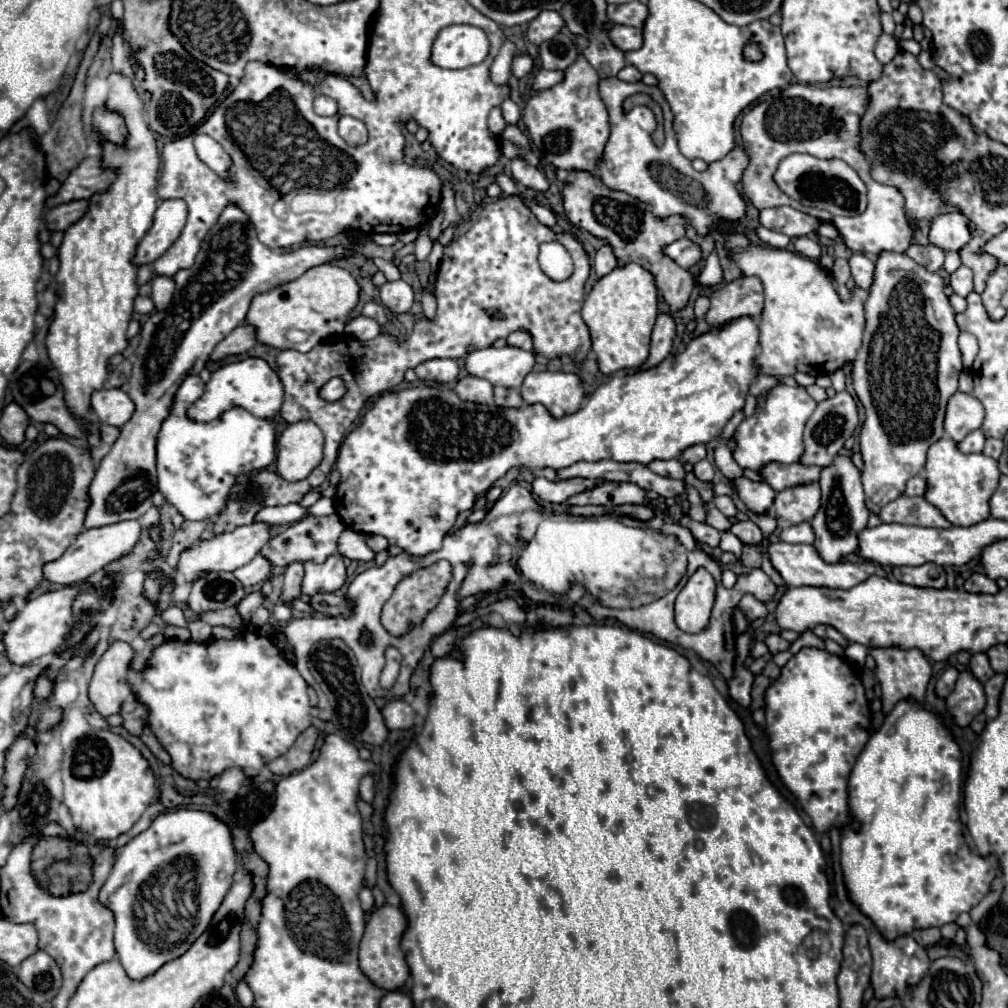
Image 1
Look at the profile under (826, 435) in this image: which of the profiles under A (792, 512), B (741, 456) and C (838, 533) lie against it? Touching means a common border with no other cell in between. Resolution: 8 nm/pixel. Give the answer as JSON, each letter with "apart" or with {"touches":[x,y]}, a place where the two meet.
{"A":"apart","B":{"touches":[803,432]},"C":{"touches":[832,460]}}

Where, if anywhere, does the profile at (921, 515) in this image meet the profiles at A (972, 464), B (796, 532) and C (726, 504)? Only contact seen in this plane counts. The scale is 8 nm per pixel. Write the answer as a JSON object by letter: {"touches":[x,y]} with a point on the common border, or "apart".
{"A":{"touches":[938,509]},"B":"apart","C":"apart"}

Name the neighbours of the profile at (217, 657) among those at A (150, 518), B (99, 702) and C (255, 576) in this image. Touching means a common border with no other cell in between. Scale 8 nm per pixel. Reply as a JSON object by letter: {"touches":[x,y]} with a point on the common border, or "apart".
{"A":"apart","B":{"touches":[131,687]},"C":"apart"}

